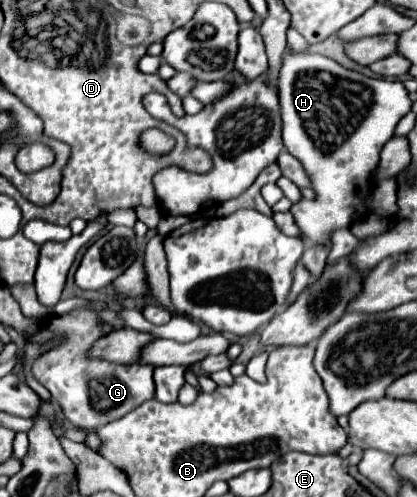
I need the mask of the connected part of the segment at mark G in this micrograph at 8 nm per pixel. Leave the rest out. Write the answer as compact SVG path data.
M73 310L63 316L53 316L47 320L47 324L37 332L31 340L45 342L49 338L65 334L67 340L57 350L51 350L43 354L39 360L33 362L31 372L33 378L43 384L53 398L57 398L63 416L79 430L97 430L99 426L113 422L137 406L141 406L145 400L151 400L155 396L155 382L153 382L153 366L141 366L141 364L111 364L111 362L99 362L87 358L87 350L91 344L101 338L105 332L97 328L99 316L91 310Z

